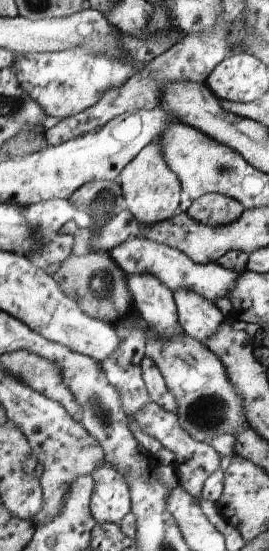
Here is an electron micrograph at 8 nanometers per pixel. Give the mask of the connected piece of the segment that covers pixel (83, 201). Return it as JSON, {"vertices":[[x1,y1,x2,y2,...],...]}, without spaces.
{"vertices":[[120,180,115,181,90,181,79,188,68,199,71,204,83,209,90,214,92,225,88,227,90,232,90,246,95,251,98,248,92,244,98,238,98,232,114,218,126,209,129,212,124,188]]}

